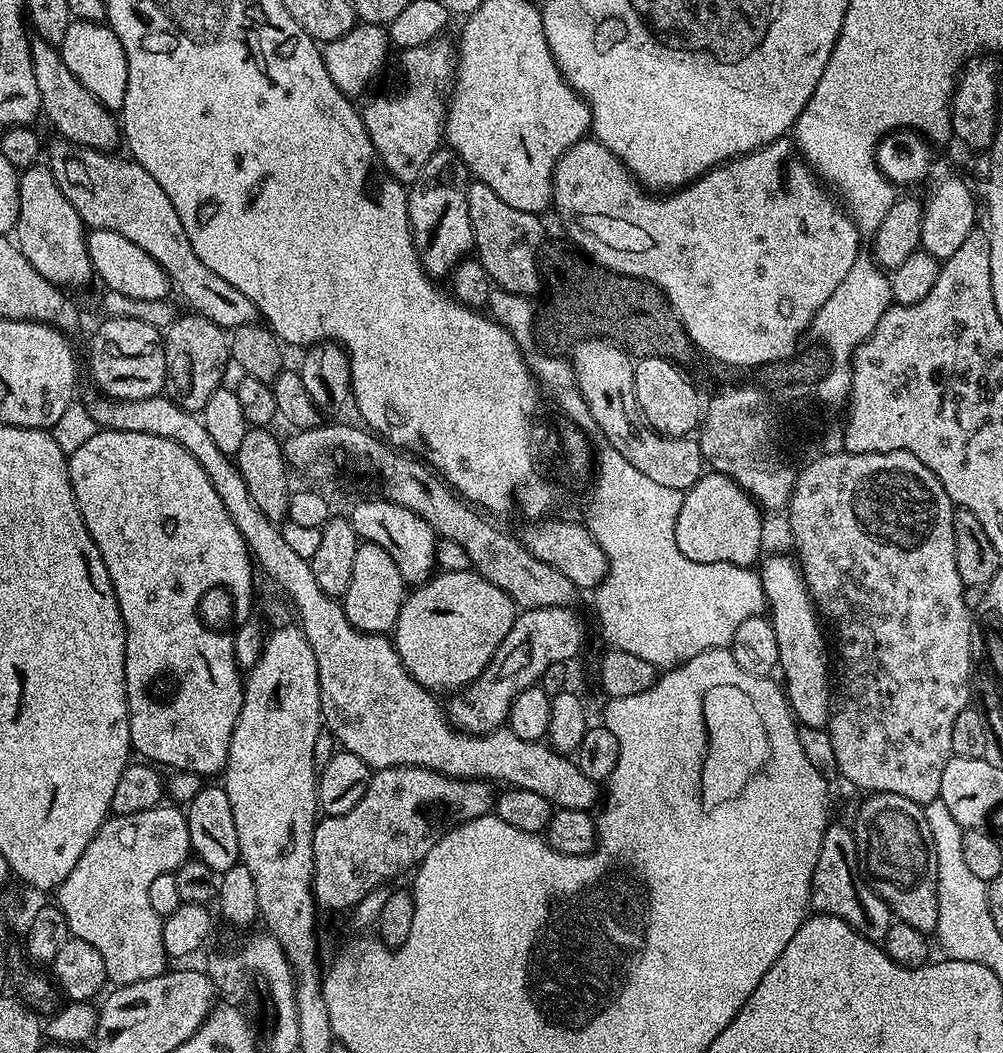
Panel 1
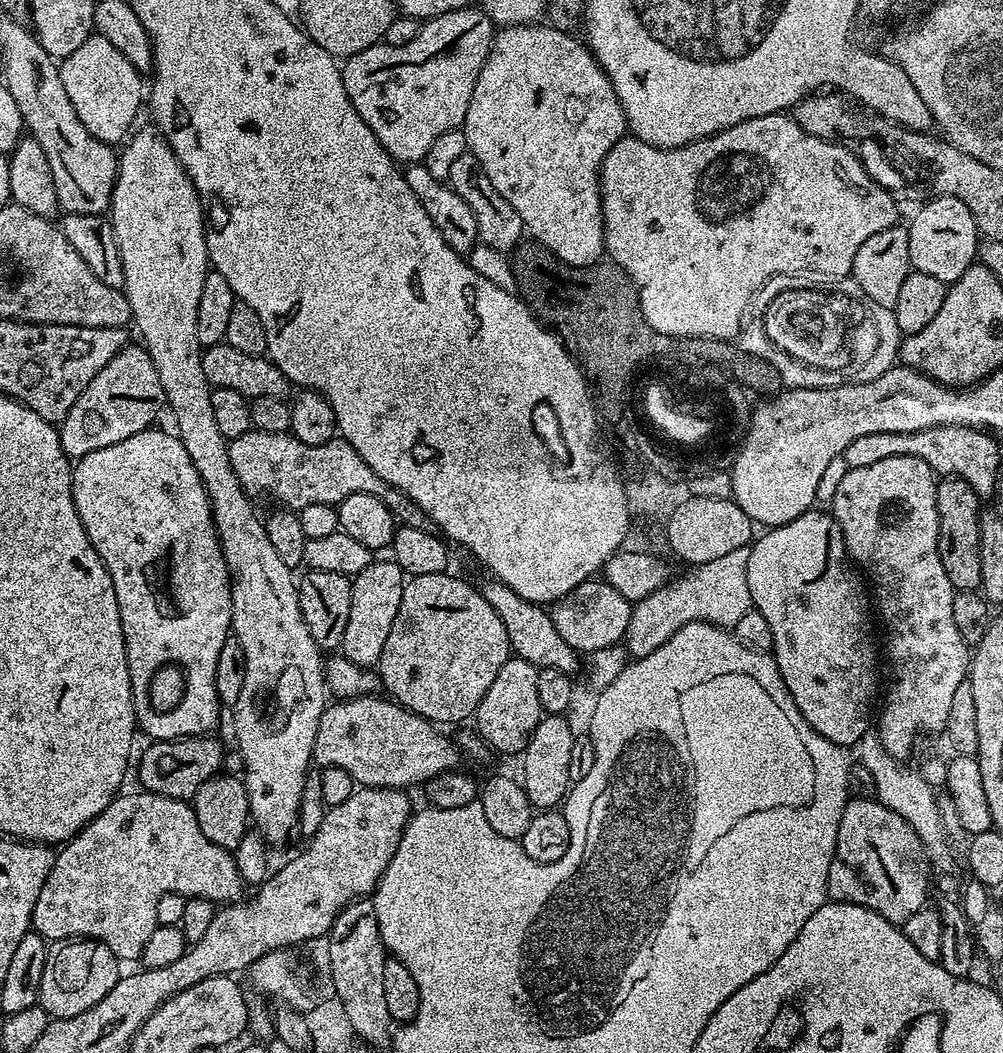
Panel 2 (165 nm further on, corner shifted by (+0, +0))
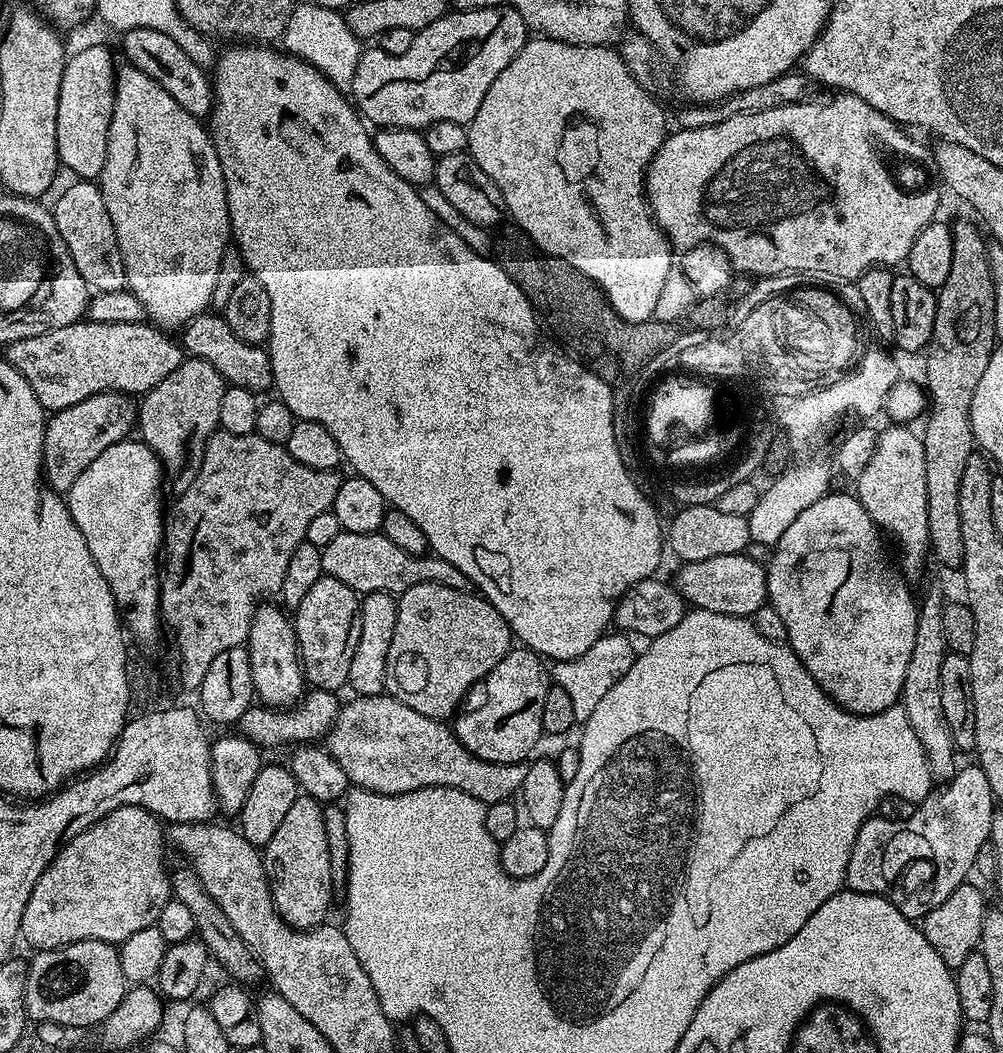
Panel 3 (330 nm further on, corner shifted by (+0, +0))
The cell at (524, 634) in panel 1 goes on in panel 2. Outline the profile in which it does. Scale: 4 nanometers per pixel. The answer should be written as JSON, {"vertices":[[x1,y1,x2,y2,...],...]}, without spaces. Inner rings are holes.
{"vertices":[[603,578,582,582,570,594,556,601,550,615,558,634,581,654,612,648,625,639,630,624,633,601,627,600]]}

